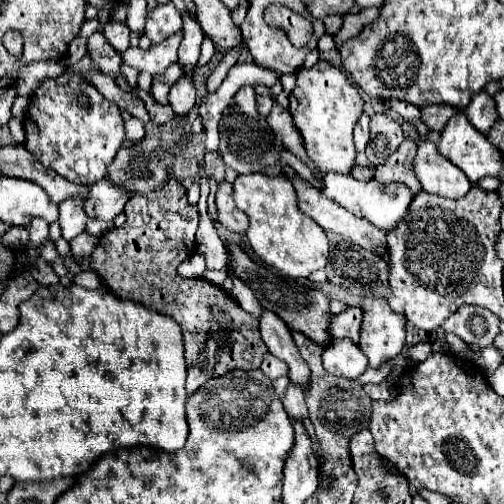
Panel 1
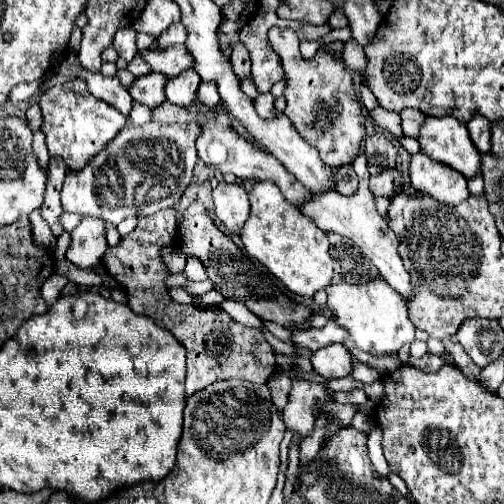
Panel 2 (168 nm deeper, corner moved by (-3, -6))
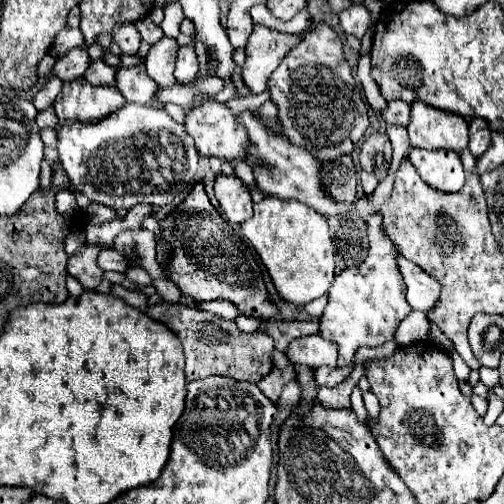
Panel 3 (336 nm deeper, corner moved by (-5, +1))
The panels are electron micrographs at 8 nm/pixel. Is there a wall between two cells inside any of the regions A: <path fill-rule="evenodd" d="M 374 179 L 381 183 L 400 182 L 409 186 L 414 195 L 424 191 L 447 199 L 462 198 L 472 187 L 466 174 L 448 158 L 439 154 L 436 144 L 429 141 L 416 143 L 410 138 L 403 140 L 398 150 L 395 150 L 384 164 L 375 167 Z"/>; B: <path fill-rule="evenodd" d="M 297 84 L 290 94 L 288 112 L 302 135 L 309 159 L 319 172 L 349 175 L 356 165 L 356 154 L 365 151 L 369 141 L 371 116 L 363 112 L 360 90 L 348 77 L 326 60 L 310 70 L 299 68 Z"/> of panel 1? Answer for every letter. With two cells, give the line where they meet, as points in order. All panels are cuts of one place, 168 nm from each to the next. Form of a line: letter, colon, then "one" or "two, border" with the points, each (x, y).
A: two, border (418, 143), (416, 156), (413, 160), (413, 172), (422, 190)
B: two, border (363, 112), (357, 118), (352, 130), (352, 140), (358, 152)

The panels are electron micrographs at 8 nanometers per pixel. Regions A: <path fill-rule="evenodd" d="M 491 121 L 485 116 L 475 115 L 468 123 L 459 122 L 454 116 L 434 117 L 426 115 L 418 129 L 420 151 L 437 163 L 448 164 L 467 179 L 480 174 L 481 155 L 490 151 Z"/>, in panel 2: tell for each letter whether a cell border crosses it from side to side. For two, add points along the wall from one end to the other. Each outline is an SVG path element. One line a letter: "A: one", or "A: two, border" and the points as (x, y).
A: two, border (466, 123), (466, 130), (473, 146), (482, 154)

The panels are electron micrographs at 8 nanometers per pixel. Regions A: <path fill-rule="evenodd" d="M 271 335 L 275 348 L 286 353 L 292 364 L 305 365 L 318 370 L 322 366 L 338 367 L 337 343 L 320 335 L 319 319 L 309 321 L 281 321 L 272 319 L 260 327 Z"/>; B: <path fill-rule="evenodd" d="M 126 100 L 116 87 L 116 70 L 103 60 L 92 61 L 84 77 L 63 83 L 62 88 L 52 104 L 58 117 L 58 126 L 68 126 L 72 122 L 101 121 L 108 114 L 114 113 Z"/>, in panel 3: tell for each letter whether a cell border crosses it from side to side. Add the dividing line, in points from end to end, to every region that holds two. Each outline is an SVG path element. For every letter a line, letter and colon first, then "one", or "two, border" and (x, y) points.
A: two, border (319, 334), (308, 334), (296, 338), (287, 347), (286, 352)
B: two, border (83, 78), (86, 78), (95, 85), (106, 84), (115, 86)

